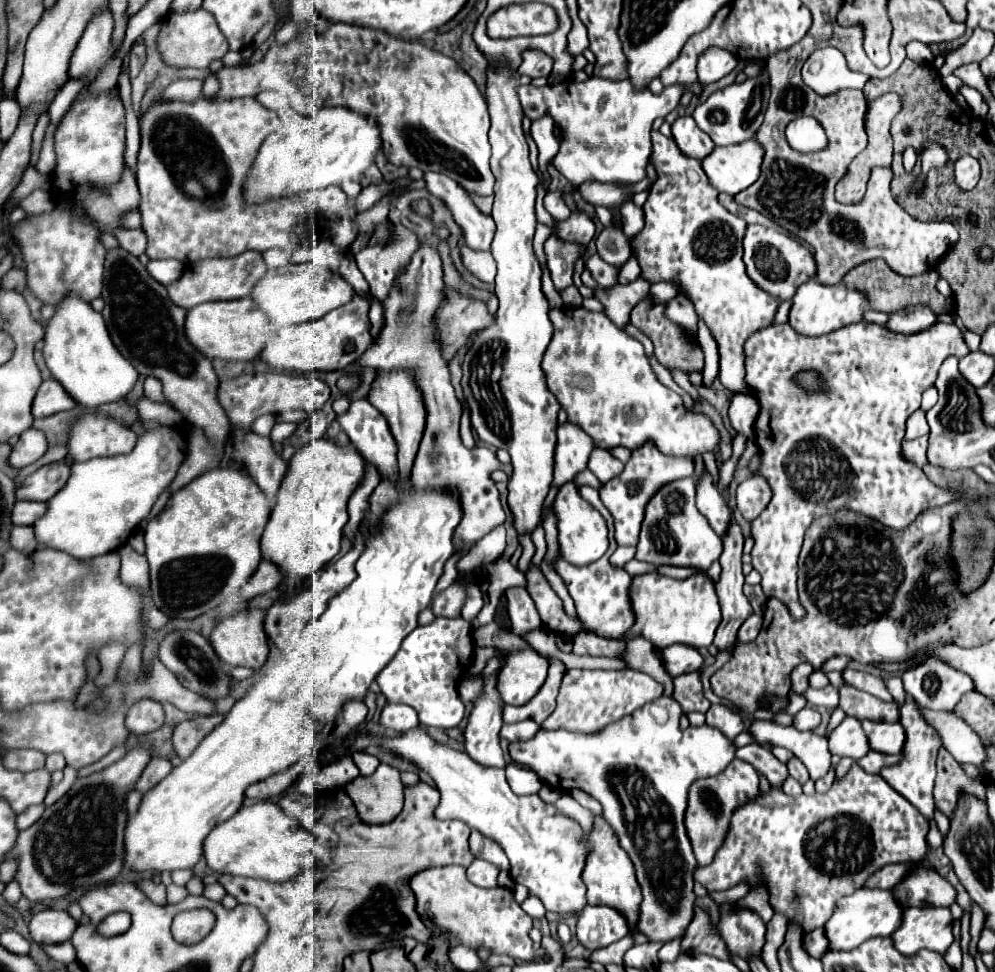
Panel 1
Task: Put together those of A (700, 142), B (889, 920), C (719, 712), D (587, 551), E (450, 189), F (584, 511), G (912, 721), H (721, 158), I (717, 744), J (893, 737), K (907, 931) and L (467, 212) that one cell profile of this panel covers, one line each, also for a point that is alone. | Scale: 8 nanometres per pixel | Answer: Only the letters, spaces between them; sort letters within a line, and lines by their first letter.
A
B
C
D F
E L
G
H
I
J
K

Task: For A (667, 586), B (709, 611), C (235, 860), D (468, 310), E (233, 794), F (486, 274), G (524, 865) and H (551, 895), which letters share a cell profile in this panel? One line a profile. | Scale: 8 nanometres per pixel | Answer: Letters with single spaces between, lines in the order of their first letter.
A B
C
D
E
F
G H

